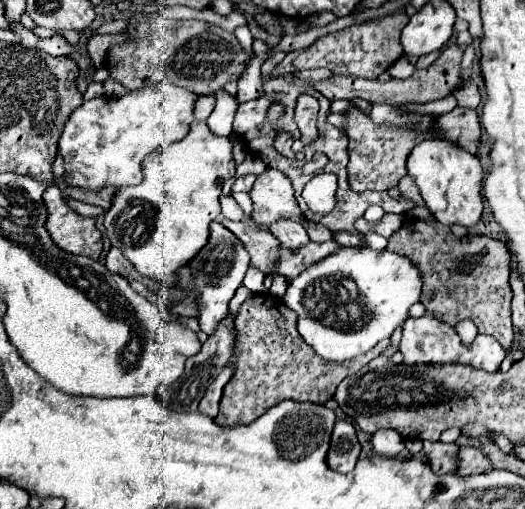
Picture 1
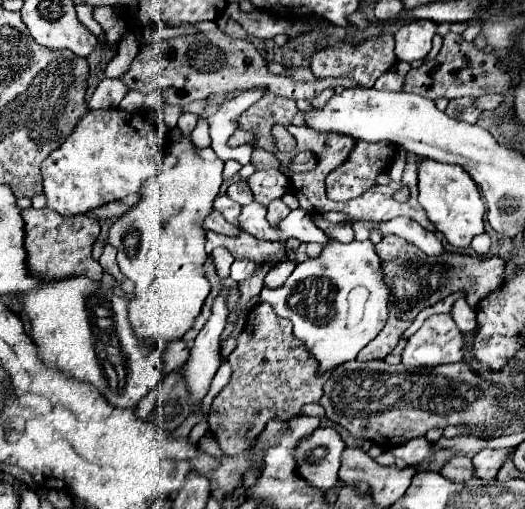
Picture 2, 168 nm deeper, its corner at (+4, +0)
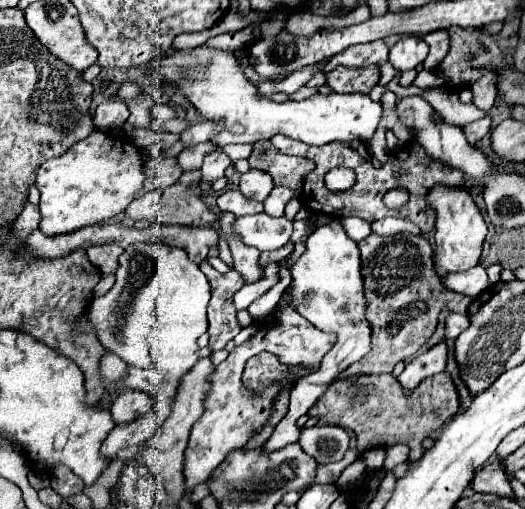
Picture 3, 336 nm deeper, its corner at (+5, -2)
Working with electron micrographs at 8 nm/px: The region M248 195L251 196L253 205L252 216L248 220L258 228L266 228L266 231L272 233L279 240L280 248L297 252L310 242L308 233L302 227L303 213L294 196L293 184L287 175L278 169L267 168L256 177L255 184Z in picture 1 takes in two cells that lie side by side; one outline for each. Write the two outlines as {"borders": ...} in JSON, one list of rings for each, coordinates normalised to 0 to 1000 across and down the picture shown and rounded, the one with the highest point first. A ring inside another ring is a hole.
{"borders":[[[[509,330],[488,348],[472,381],[482,415],[472,430],[491,448],[512,448],[533,432],[579,436],[579,424],[560,385],[558,361],[547,344],[530,332]]],[[[533,432],[507,448],[507,454],[531,472],[533,487],[552,489],[556,495],[566,495],[590,475],[581,448],[562,434]]]]}

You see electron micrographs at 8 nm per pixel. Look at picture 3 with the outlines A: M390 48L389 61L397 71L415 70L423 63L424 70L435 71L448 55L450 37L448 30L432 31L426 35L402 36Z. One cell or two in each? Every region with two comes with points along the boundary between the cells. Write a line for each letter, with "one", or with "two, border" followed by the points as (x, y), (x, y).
A: two, border (421, 36), (428, 48), (423, 62)

